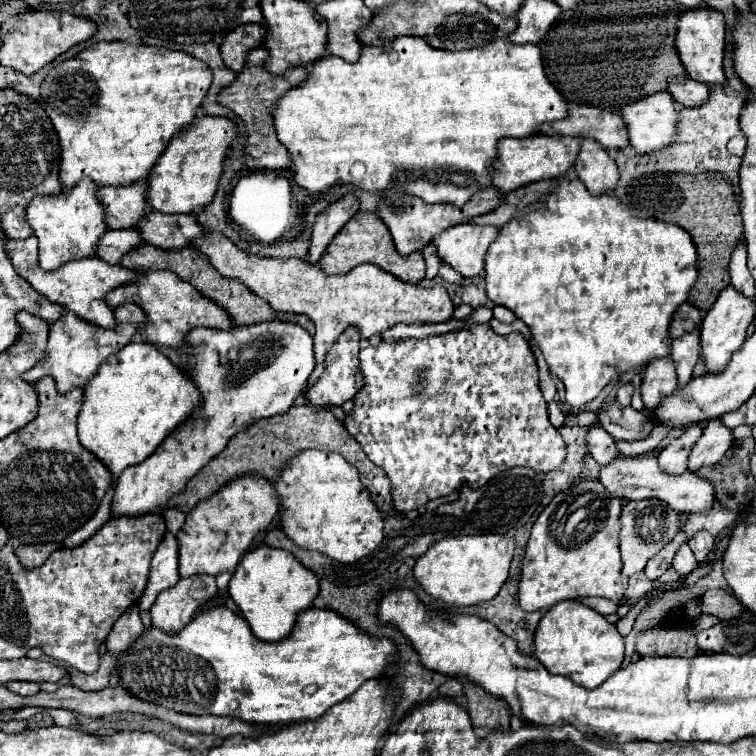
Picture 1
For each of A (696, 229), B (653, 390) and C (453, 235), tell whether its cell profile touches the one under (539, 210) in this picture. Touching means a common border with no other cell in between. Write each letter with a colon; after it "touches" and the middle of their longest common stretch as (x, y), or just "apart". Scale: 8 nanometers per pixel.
A: touches (676, 225)
B: touches (656, 357)
C: touches (486, 252)

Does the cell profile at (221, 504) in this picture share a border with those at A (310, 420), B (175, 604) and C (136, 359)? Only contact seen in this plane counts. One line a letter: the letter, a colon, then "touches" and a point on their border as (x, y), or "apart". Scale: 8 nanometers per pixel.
A: touches (228, 482)
B: touches (198, 573)
C: apart

